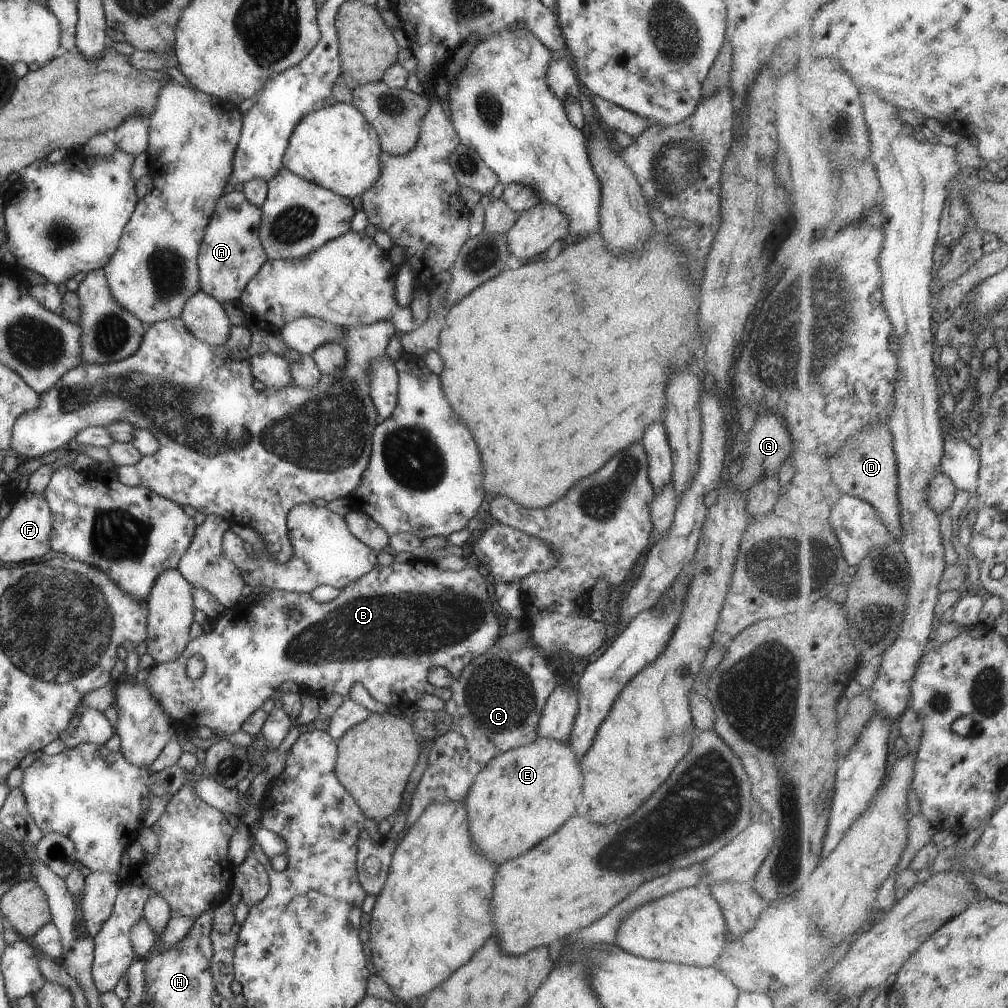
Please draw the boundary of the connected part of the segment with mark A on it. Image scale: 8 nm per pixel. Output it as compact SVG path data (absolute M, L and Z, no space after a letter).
M242 192L222 193L204 228L197 255L200 290L218 303L235 304L247 282L268 259L258 237L261 211Z

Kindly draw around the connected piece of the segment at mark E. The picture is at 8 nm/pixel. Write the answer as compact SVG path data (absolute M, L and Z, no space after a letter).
M535 737L533 742L513 747L494 756L476 775L464 798L467 812L467 830L476 851L499 866L527 852L537 842L555 832L571 815L582 789L583 771L580 759L573 754L568 743L550 738Z

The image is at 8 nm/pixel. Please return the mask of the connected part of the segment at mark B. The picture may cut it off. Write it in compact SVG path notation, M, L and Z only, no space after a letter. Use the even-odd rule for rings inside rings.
M413 558L408 562L399 563L393 561L388 566L383 566L377 563L369 572L363 576L356 578L340 588L339 594L329 602L316 603L309 593L287 592L279 589L270 589L263 600L253 597L238 602L230 609L220 610L214 619L209 620L212 625L211 632L201 633L198 638L188 642L179 653L179 656L173 660L154 664L146 674L143 682L147 690L151 693L153 699L160 704L160 707L167 713L169 718L172 718L174 724L180 726L182 729L194 730L198 726L207 726L213 732L222 734L233 734L233 732L240 729L241 724L248 714L261 707L261 704L273 694L279 686L287 685L295 688L300 692L307 692L313 696L328 694L338 694L343 698L347 698L349 689L353 682L360 682L369 696L377 702L382 702L386 706L392 704L397 707L400 705L401 710L407 707L412 708L416 700L424 694L433 695L445 702L451 696L451 689L449 687L434 687L427 683L427 670L431 666L441 666L449 672L453 679L459 676L459 673L471 662L472 658L486 653L491 650L493 643L499 638L499 624L495 620L495 614L491 611L491 605L487 598L487 586L483 581L483 577L479 575L473 564L459 571L450 571L448 569L442 570L433 565L429 560L419 560ZM292 605L293 608L288 611L287 606ZM195 652L199 653L205 664L205 671L197 679L189 679L185 675L185 662Z

